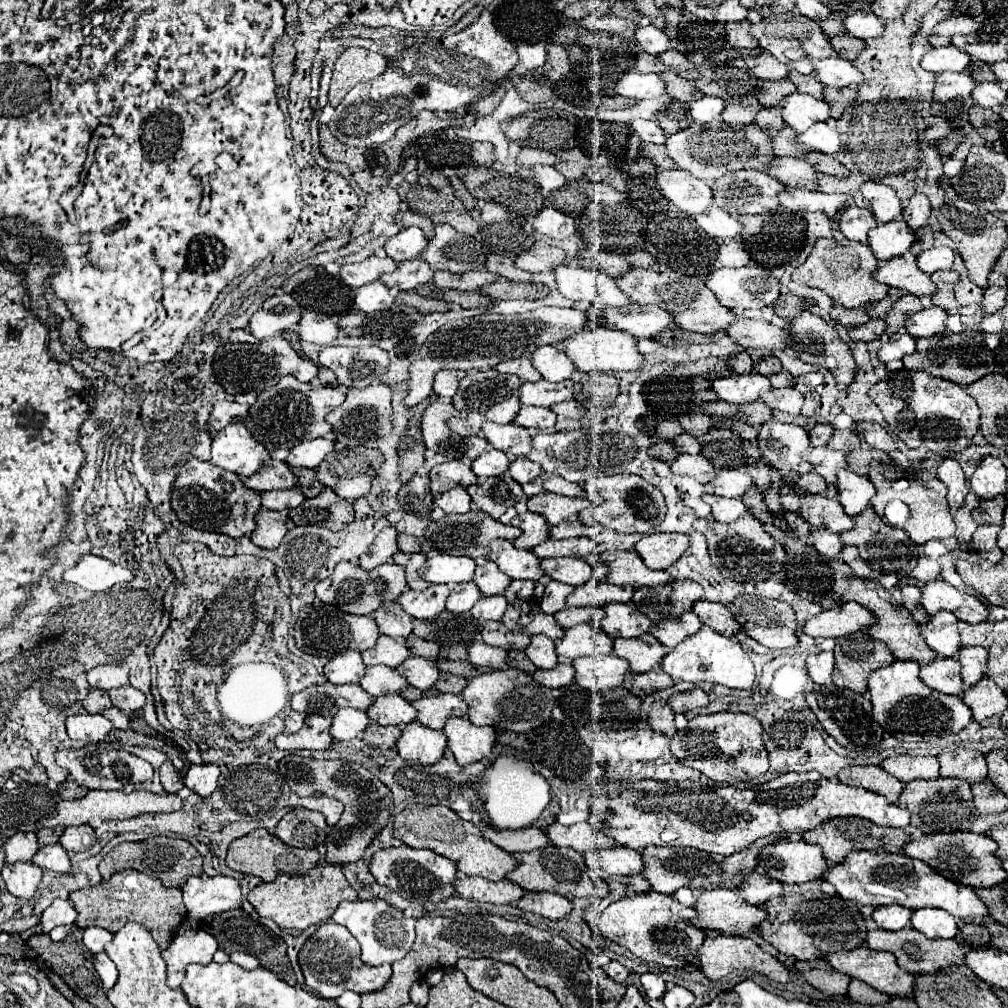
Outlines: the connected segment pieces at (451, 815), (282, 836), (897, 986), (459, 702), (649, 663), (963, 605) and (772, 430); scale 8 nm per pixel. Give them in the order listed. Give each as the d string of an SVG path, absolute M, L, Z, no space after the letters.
M412 805L396 815L394 837L416 849L430 849L438 855L458 861L458 869L464 875L480 875L488 881L502 881L516 867L512 853L496 847L492 841L482 837L480 827L472 821L464 821L450 807L442 805Z
M296 809L286 813L274 829L274 835L290 847L320 847L326 843L326 817L318 811Z
M858 947L852 951L832 953L826 959L838 973L860 979L890 997L904 999L914 993L914 977L896 965L892 953Z
M440 693L436 697L422 697L412 703L418 709L418 723L430 729L444 729L450 717L468 715L468 703L460 695Z
M644 633L640 639L616 639L614 653L626 659L634 673L654 671L666 657L664 645L650 633Z
M930 581L922 587L922 607L928 611L928 615L950 611L960 621L966 621L970 625L986 623L990 613L990 609L978 597L958 591L946 581Z
M770 421L760 425L758 447L762 449L768 463L782 471L810 473L812 465L802 457L812 445L808 431L792 423Z

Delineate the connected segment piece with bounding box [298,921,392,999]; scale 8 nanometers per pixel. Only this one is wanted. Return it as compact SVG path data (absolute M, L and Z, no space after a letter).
M334 921L322 923L316 929L316 933L304 943L298 957L300 957L302 973L306 977L306 985L310 989L318 991L326 999L336 999L346 989L356 991L356 993L380 991L386 987L386 983L392 977L392 965L370 967L370 965L362 963L358 941L354 939L354 935L344 925L338 925Z

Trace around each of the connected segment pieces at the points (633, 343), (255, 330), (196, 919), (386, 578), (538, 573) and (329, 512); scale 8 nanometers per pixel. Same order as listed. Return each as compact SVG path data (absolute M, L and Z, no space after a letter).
M596 327L590 331L584 331L568 341L562 343L564 353L576 363L578 371L590 373L590 371L632 371L640 369L644 363L644 355L638 351L638 341L618 329L608 329L608 327Z
M284 293L268 297L262 307L254 313L250 321L250 331L258 339L266 339L272 335L282 335L286 329L298 325L302 319L302 307L298 301Z
M216 875L216 877L190 877L184 887L184 905L188 909L190 927L197 929L202 919L220 915L242 905L242 889L240 881L232 875Z
M342 561L336 565L334 573L326 579L322 579L316 585L316 597L326 603L326 605L334 605L344 613L352 613L352 615L374 615L374 611L382 605L390 605L396 603L398 597L408 589L406 583L406 573L402 565L396 563L384 563L372 571L362 569L360 565L354 565L350 561Z
M496 539L490 543L490 559L506 573L510 579L532 579L540 581L546 573L540 567L540 559L532 551L516 549L506 539Z
M326 487L320 495L306 499L288 515L296 525L320 525L332 531L340 531L354 521L354 505Z

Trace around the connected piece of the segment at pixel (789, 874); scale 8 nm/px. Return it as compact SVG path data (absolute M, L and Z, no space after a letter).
M784 839L778 845L768 845L758 855L760 869L780 883L802 885L808 881L818 881L830 869L818 845L808 845L804 841Z

